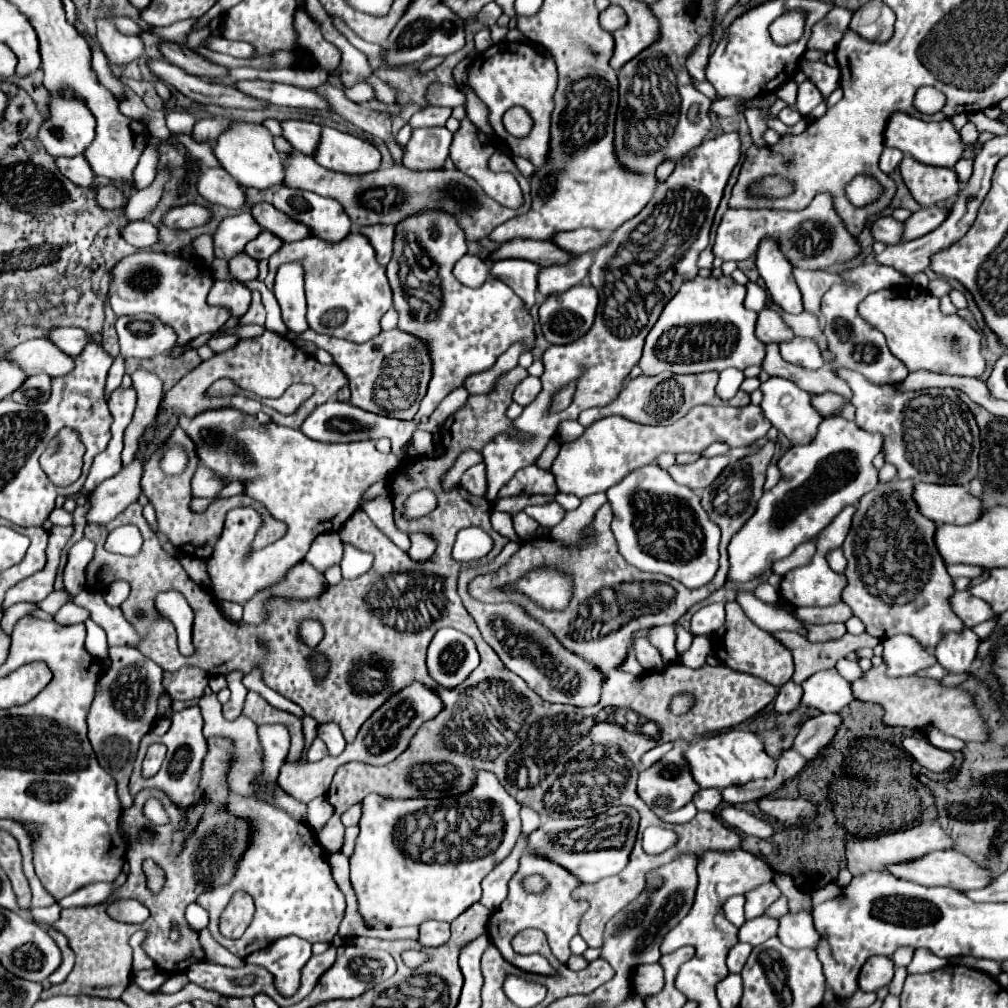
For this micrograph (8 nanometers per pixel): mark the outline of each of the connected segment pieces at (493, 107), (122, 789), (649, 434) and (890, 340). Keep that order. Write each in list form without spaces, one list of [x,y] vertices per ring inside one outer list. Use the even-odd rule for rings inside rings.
[[[501,41],[497,45],[489,47],[487,51],[477,53],[473,57],[471,73],[469,73],[469,85],[479,95],[479,99],[483,99],[483,103],[487,103],[487,107],[489,107],[489,121],[491,121],[491,127],[495,129],[497,137],[505,145],[509,141],[509,147],[511,147],[513,155],[525,157],[535,167],[539,167],[543,163],[543,157],[547,155],[549,117],[551,117],[551,109],[554,109],[553,97],[557,87],[557,67],[553,59],[551,57],[543,57],[541,53],[537,53],[527,43]],[[513,105],[525,107],[529,111],[529,115],[533,117],[533,129],[531,129],[531,133],[525,139],[517,139],[517,137],[509,135],[503,129],[501,117]]]
[[[111,647],[111,667],[99,679],[93,705],[87,715],[89,741],[99,765],[117,781],[117,795],[123,809],[133,805],[127,791],[127,781],[133,771],[133,761],[141,737],[153,727],[157,719],[157,703],[167,693],[163,687],[163,669],[133,647]]]
[[[701,405],[691,409],[683,419],[665,427],[649,427],[623,417],[605,417],[589,425],[579,439],[561,443],[559,455],[555,457],[551,471],[555,473],[561,493],[585,497],[591,493],[607,491],[633,469],[653,463],[659,453],[699,453],[715,441],[729,447],[747,447],[755,439],[765,437],[769,429],[771,423],[763,417],[763,411],[757,405],[747,405],[739,409]]]
[[[901,285],[899,299],[893,289],[869,293],[865,301],[861,301],[859,313],[867,323],[885,335],[891,353],[903,361],[909,371],[927,369],[947,375],[981,377],[987,369],[985,359],[979,351],[981,333],[975,331],[959,315],[943,315],[939,311],[939,299],[915,285]]]

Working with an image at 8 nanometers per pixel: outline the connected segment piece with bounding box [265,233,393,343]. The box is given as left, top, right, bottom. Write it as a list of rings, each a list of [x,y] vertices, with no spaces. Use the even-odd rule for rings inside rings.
[[[349,233],[339,245],[327,245],[325,241],[315,241],[315,237],[283,243],[269,258],[269,275],[265,277],[269,289],[273,289],[277,270],[285,263],[301,263],[307,271],[307,321],[313,331],[353,343],[365,343],[381,333],[379,319],[393,306],[392,290],[385,267],[375,261],[375,251],[367,237]]]

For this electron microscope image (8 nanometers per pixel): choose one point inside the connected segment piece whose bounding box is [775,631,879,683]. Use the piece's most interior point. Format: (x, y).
(809, 658)

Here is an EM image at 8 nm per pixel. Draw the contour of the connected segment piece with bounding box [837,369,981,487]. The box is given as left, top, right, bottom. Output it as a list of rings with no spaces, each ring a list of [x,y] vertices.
[[[839,369],[837,375],[845,379],[853,391],[851,403],[857,407],[855,423],[863,431],[879,433],[883,437],[883,455],[885,461],[895,465],[899,479],[913,479],[923,483],[937,483],[937,485],[963,485],[967,487],[979,469],[979,427],[969,411],[969,407],[959,399],[955,389],[927,389],[925,393],[899,393],[891,385],[871,385],[863,381],[859,373],[847,373],[847,369]]]

